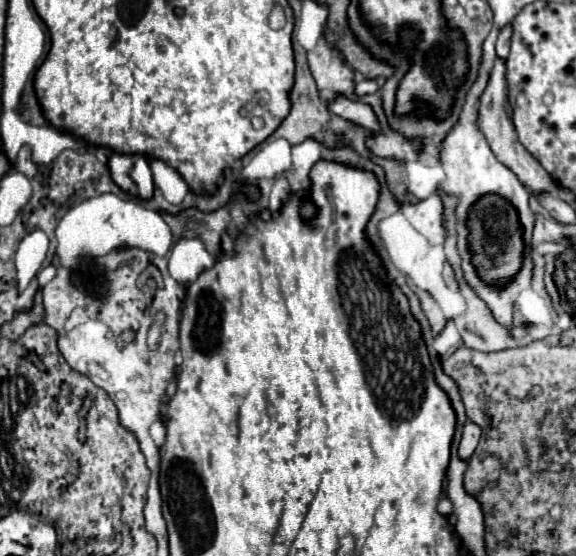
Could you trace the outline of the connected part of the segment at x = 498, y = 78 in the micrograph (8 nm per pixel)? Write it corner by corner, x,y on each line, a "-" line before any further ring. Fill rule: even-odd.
495,60
491,78
487,82
485,92
479,98
479,110
477,110
479,118
479,128
485,134
493,154
497,156
499,162
503,162
507,168
511,168
515,172
515,176
521,180
521,184
525,188
531,190
531,194
539,194
541,190
549,190
555,192
559,188
559,184
545,172
545,168
521,146
521,142
517,140
517,132
513,130
513,122
511,122
511,106
507,102
507,86
505,86
505,60

